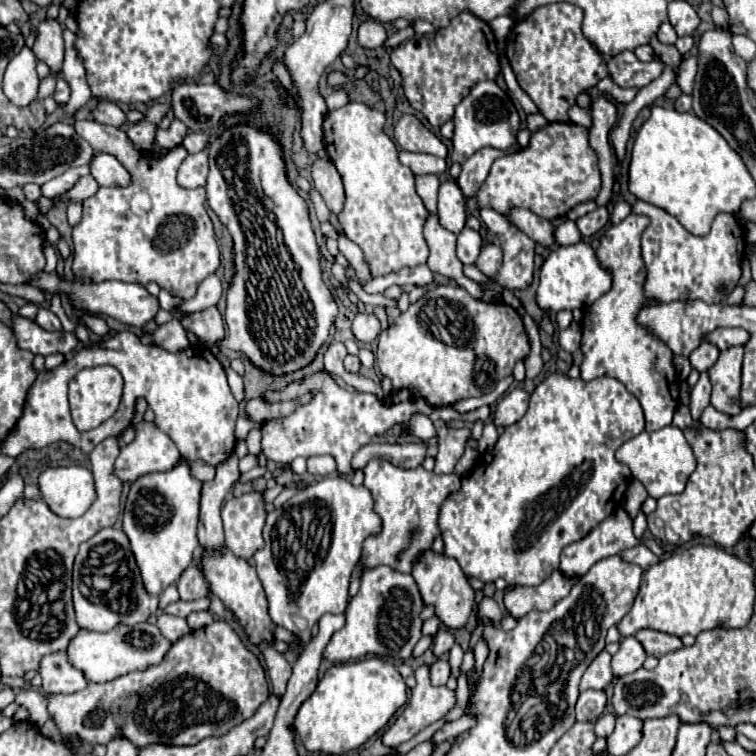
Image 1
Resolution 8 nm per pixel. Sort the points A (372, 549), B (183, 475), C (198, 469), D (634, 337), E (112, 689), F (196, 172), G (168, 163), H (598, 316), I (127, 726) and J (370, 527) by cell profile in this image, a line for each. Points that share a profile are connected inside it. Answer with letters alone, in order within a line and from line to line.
A
B
C
D H
E I
F
G
J

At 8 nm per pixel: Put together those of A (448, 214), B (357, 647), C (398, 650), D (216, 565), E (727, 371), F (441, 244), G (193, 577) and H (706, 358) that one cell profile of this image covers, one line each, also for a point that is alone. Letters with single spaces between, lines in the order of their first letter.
A
B C
D
E
F
G
H

